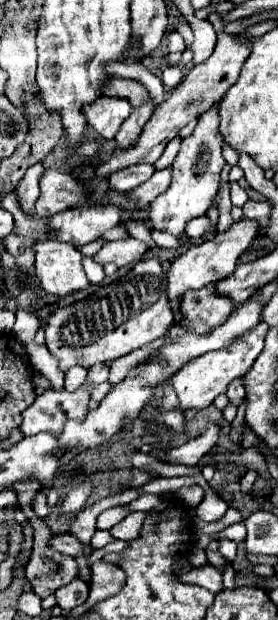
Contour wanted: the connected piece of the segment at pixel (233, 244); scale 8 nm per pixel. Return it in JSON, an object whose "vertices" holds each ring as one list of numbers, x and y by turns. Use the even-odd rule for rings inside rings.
{"vertices":[[240,220,240,222,234,222,234,226,224,232,224,234,216,234,214,240,210,242,204,242,200,246,194,246,190,248,188,252,180,254,170,270,168,270,168,302,170,302,170,308,176,316,176,320,180,320,180,302,182,302,182,296,188,292,188,290,198,290,198,288,204,288,208,284,216,284,224,278,228,278,236,264,238,264,238,258,242,256,244,248,250,248,252,240,256,238,256,224,252,224,250,220]]}

